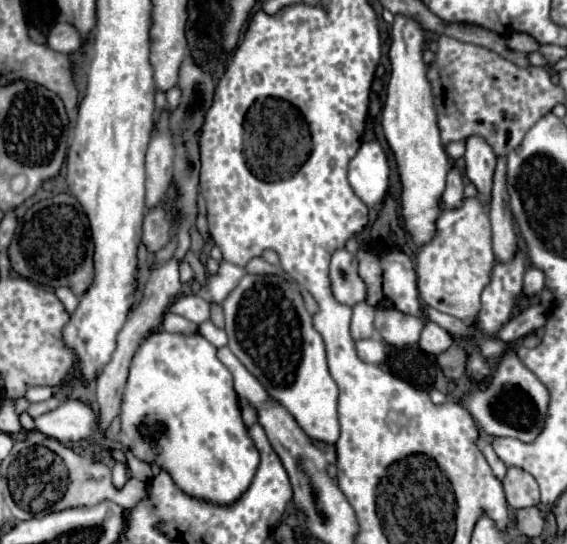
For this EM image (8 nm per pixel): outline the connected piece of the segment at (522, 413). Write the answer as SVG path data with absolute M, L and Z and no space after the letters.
M508 351L494 371L492 379L486 387L476 389L466 395L464 407L476 419L476 423L492 437L514 437L520 441L534 441L538 433L542 433L542 425L546 421L546 409L550 403L550 393L538 377L526 369L514 351Z

